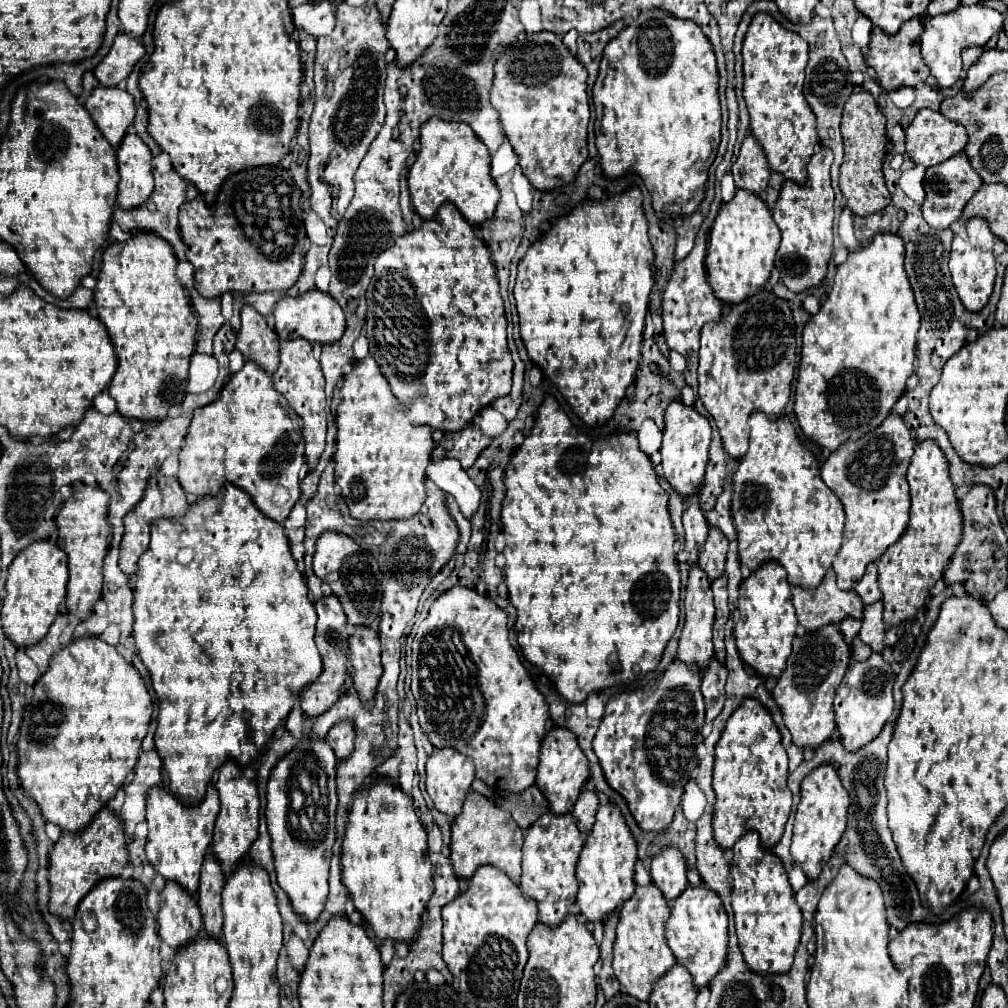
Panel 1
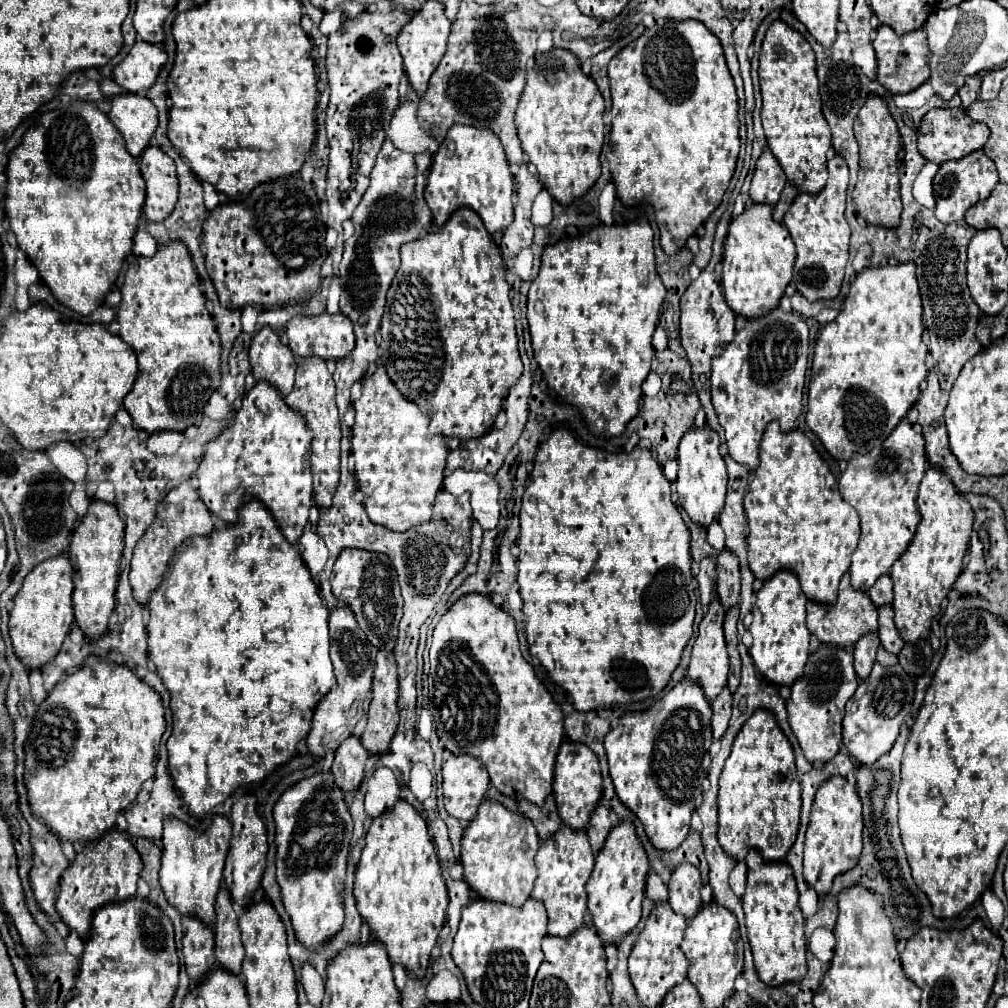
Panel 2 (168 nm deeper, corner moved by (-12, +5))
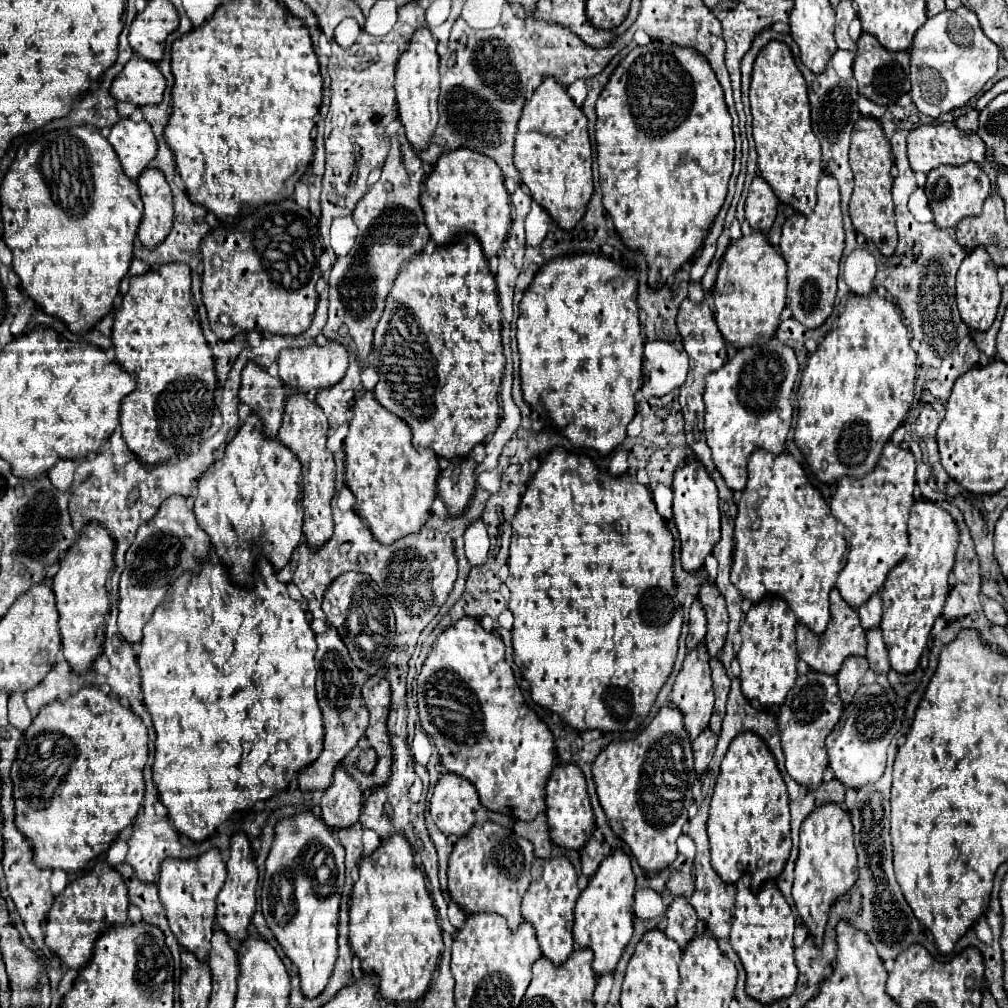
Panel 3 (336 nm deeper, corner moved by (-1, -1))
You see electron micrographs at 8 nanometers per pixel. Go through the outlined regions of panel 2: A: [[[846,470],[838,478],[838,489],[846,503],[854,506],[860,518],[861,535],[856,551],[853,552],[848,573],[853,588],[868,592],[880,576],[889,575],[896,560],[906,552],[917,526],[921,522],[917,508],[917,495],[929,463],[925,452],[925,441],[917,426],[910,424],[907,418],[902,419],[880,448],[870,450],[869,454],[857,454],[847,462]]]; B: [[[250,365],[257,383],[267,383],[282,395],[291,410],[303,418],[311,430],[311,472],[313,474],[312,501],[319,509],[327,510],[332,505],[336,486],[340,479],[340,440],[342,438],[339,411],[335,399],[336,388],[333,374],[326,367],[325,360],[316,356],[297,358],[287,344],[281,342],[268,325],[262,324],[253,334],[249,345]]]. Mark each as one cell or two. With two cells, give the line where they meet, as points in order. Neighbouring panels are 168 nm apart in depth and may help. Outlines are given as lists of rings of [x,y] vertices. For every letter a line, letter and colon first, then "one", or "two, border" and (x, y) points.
A: one
B: two, border (298, 358), (296, 360), (292, 388), (284, 398)

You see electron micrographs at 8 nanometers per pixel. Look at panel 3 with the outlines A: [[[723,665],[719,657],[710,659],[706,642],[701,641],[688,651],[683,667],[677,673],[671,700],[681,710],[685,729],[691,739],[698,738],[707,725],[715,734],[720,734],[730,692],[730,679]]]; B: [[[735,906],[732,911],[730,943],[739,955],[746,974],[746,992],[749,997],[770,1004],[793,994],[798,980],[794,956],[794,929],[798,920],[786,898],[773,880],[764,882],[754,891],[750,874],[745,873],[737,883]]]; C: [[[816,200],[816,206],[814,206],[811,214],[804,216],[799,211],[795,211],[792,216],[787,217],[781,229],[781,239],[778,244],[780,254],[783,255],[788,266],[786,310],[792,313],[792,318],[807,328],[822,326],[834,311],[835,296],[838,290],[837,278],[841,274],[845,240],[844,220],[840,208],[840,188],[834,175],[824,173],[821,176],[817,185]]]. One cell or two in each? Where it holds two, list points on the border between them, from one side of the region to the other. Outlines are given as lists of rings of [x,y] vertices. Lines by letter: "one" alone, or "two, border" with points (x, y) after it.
A: two, border (710, 659), (709, 668), (713, 688), (713, 709), (708, 724)
B: one
C: one

